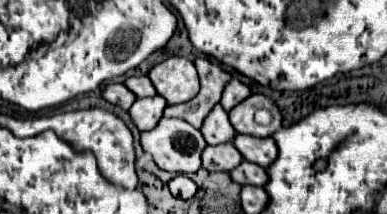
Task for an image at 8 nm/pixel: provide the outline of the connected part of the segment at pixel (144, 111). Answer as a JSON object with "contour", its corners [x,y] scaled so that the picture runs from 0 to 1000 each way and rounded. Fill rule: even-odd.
{"contour":[[[411,444],[390,463],[349,463],[349,481],[333,509],[333,547],[359,612],[385,612],[416,556],[426,491],[432,491],[426,463]]]}

